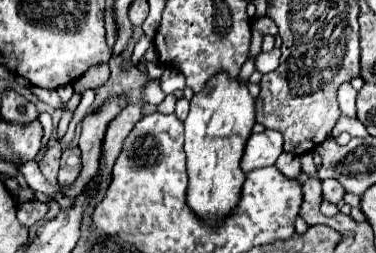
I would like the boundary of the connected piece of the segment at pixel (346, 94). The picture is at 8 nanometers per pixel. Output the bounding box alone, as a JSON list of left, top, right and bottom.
[339,82,357,110]

